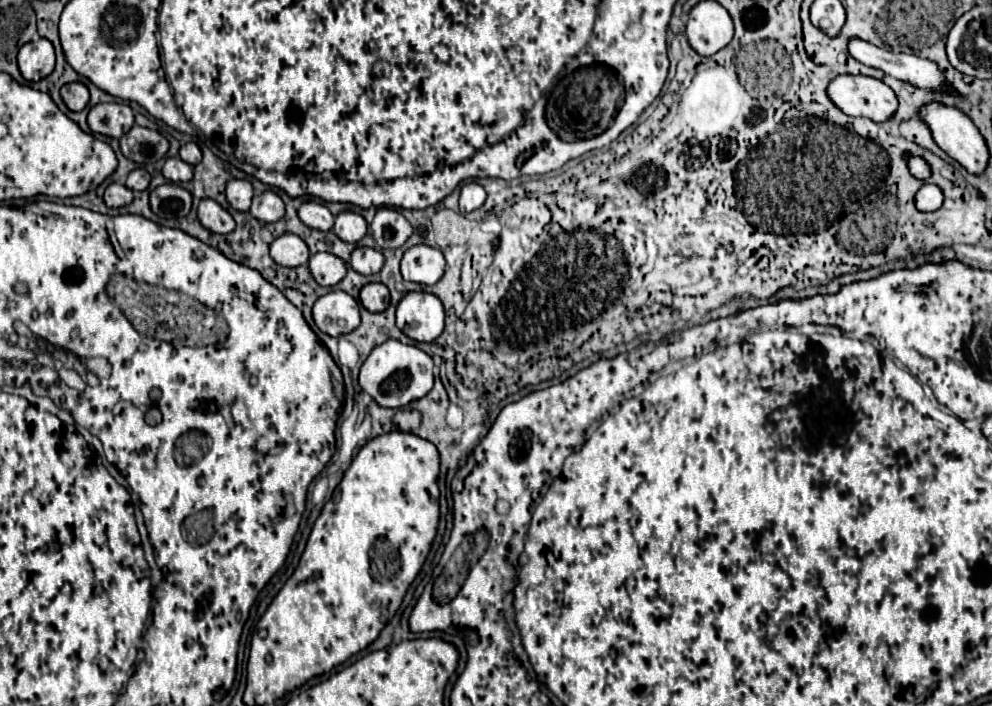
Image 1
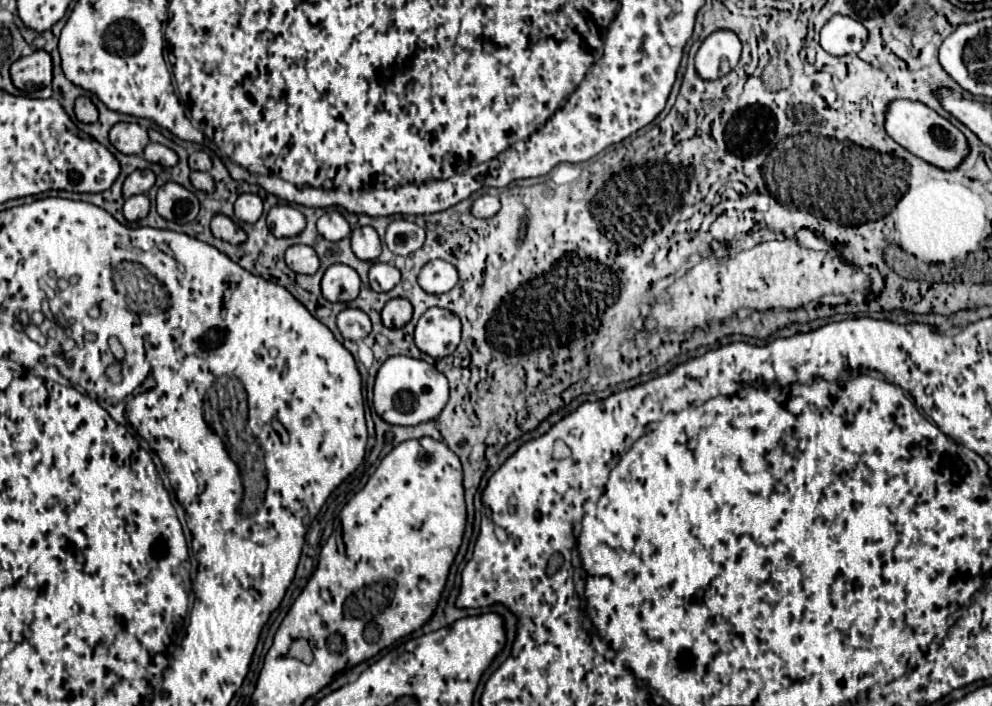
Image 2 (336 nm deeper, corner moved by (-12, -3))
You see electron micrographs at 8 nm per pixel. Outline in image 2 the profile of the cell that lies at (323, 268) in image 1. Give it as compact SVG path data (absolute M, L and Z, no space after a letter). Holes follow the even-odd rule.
M330 265L322 277L322 295L336 303L348 303L358 297L360 291L360 277L358 273L348 265Z

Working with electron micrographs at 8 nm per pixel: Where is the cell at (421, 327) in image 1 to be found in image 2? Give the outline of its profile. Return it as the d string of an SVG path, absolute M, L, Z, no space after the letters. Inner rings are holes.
M430 307L416 323L416 347L430 357L442 359L456 351L460 343L460 319L440 307Z

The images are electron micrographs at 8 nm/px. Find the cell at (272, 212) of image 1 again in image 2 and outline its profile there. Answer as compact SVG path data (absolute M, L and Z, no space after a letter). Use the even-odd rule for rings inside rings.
M274 205L268 211L268 227L276 237L296 237L306 227L304 215L290 205Z

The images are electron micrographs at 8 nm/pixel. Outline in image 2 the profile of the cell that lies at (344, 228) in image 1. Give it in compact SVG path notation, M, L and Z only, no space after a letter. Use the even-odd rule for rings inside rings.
M370 225L354 229L350 235L350 241L352 241L352 251L362 261L370 261L370 259L376 259L380 255L380 249L382 249L380 237L378 237L376 229Z

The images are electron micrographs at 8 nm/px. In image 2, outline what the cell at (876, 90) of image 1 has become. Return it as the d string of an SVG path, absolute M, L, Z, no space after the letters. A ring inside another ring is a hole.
M896 99L888 103L888 111L884 117L886 133L904 149L914 153L916 157L940 167L940 169L954 169L962 163L962 159L968 153L966 137L944 117L940 117L936 111L926 107L920 101L910 99Z

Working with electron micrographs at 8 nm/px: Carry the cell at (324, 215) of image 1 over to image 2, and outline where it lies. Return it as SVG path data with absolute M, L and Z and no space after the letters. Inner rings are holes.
M328 211L318 219L318 233L328 241L340 241L350 237L350 225L338 211Z

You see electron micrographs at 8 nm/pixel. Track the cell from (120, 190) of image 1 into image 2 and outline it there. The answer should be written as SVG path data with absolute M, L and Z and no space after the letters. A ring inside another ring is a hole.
M134 195L124 201L124 217L128 221L138 221L144 219L150 211L150 201L146 195Z

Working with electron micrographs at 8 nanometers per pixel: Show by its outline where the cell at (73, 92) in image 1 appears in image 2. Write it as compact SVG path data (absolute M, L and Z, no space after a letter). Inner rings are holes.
M88 97L76 99L74 111L76 111L78 121L82 121L82 123L96 123L98 121L98 109L94 107L94 103Z

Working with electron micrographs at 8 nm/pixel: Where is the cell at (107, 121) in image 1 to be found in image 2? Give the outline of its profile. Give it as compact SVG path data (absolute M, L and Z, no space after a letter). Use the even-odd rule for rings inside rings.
M116 123L110 129L110 143L126 155L140 155L150 139L138 123Z

